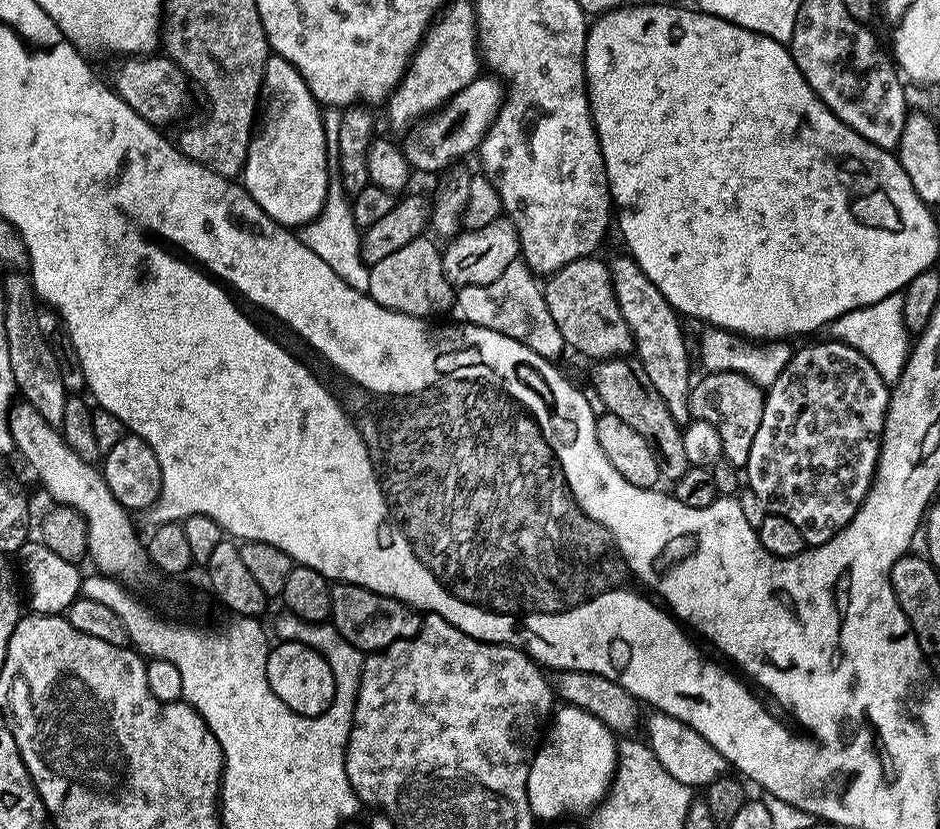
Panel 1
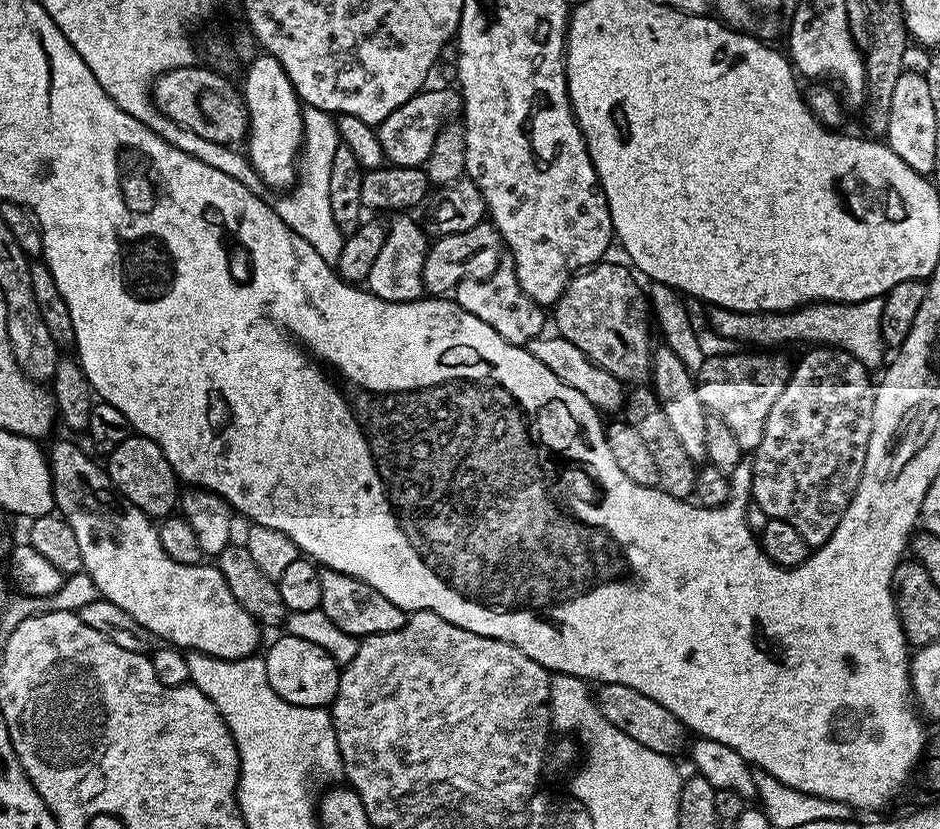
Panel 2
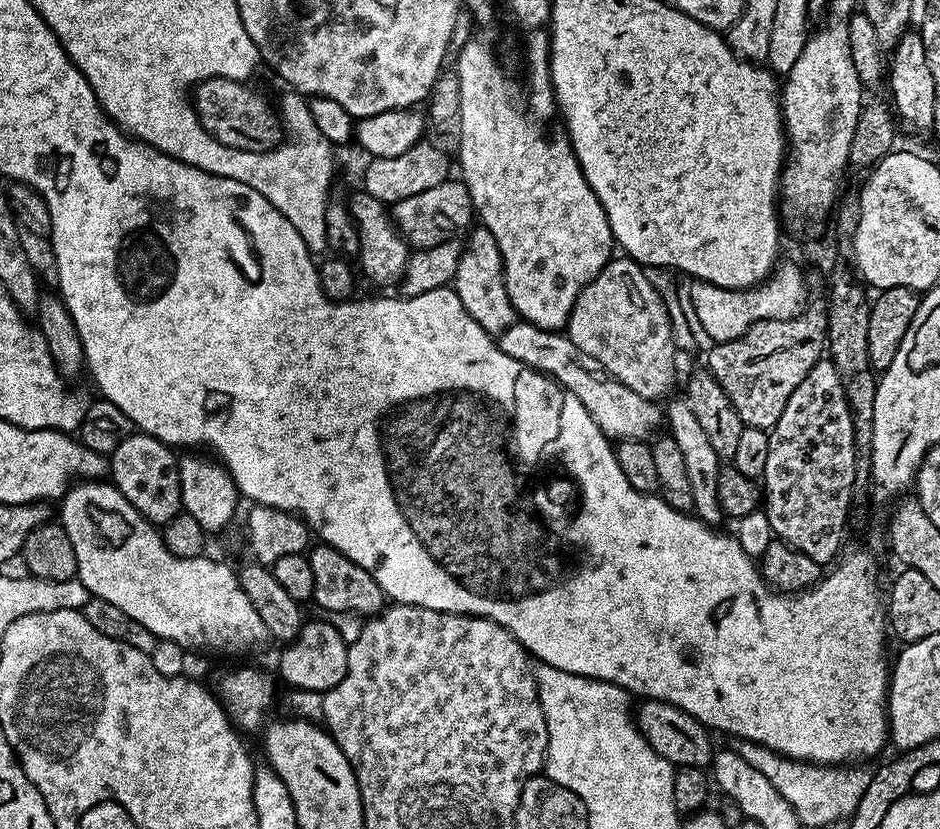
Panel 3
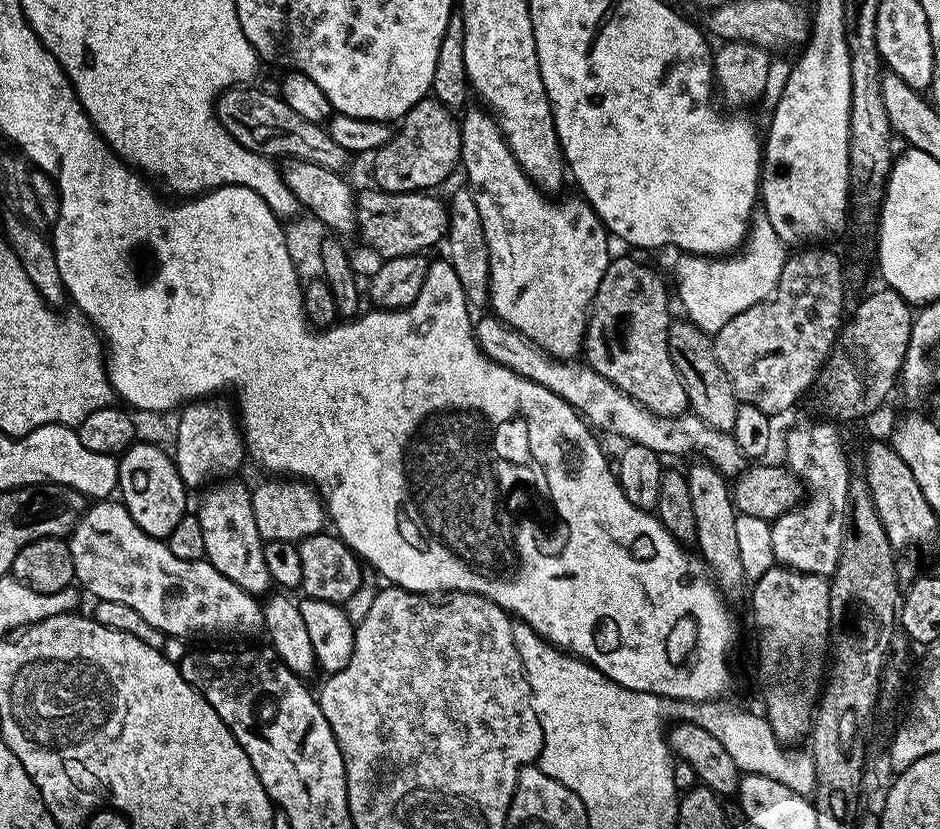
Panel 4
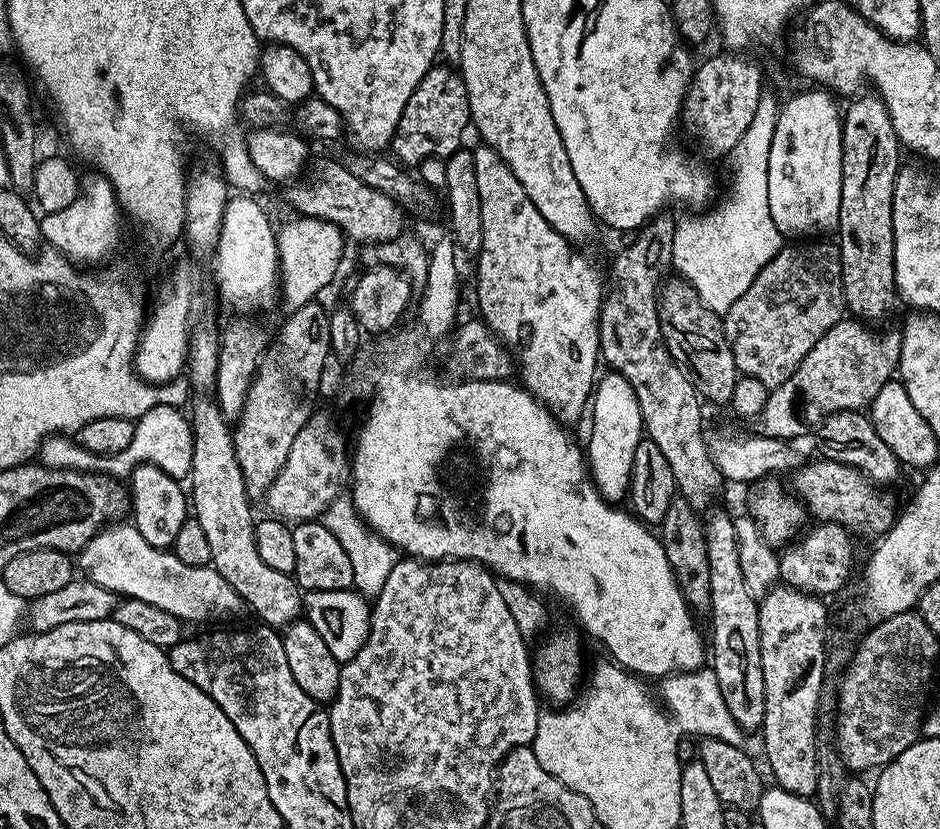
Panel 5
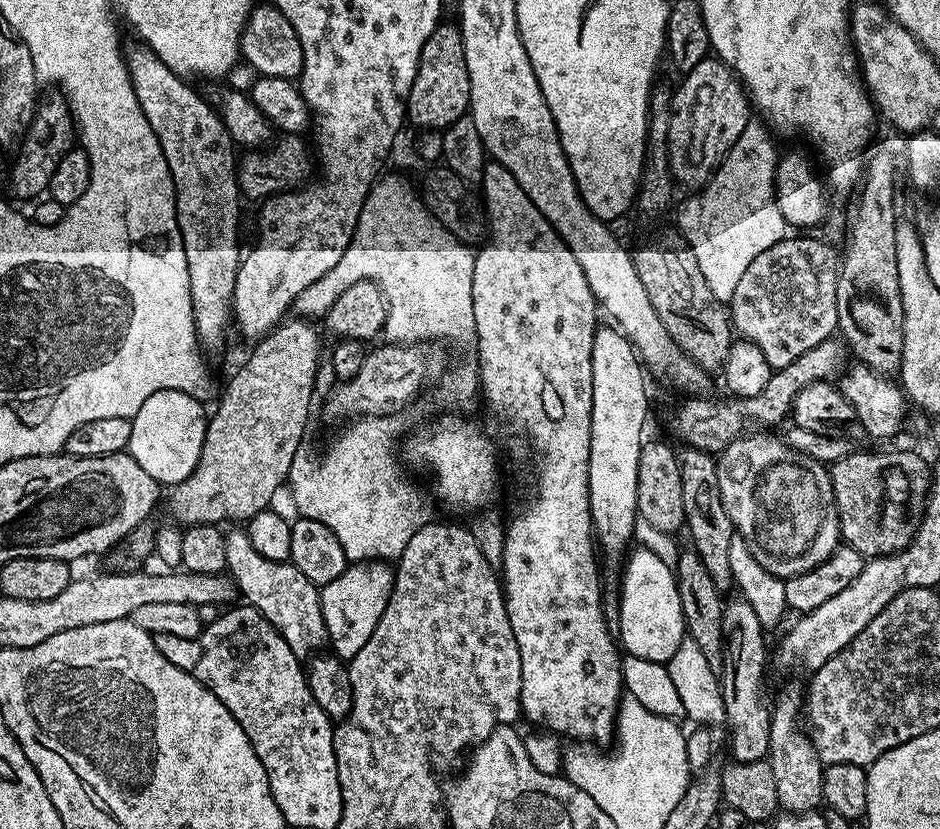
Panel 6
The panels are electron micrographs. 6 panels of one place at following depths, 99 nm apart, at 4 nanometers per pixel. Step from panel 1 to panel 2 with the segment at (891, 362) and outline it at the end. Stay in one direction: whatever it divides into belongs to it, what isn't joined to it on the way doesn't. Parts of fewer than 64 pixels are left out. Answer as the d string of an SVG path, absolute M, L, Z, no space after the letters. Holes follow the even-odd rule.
M882 296L866 298L857 304L805 304L803 308L793 308L791 312L735 312L713 307L710 312L710 327L722 338L738 338L740 344L744 343L741 345L759 346L764 350L775 349L772 348L775 344L796 343L804 344L803 346L841 348L858 358L858 362L862 362L870 370L876 370L876 367L879 369L885 363L886 345L882 338L883 309Z

